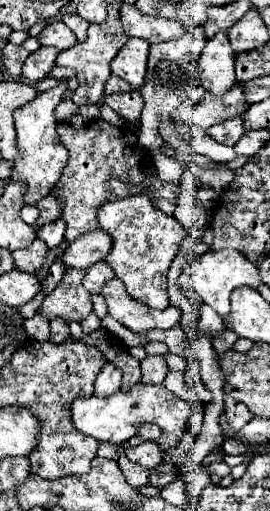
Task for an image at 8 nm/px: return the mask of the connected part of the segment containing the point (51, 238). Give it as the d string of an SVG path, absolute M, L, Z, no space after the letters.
M59 218L59 220L51 222L51 224L45 224L45 226L37 232L37 236L39 236L41 240L45 240L49 248L57 248L57 246L65 240L65 230L67 230L67 224L63 222L63 218Z

